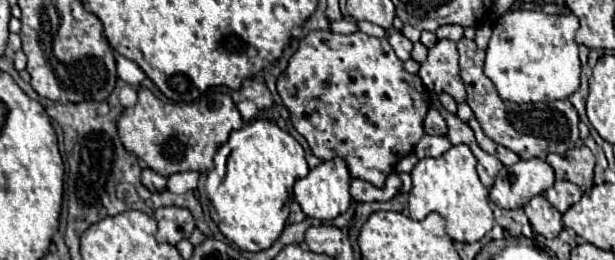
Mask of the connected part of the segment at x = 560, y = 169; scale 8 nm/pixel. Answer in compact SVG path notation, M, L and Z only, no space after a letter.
M574 147L562 155L550 153L544 159L556 173L556 179L570 181L580 189L590 189L594 185L594 155L588 147Z

